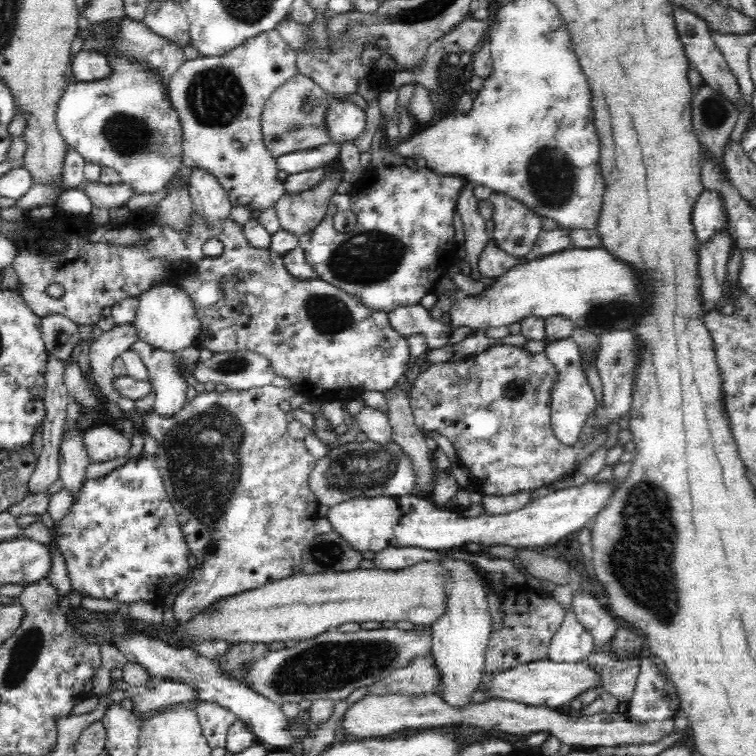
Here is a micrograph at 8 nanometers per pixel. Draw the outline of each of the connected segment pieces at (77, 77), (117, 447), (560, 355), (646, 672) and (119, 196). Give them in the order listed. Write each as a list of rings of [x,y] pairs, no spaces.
[[[86,46],[72,56],[71,66],[73,80],[80,82],[106,80],[115,74],[106,55]]]
[[[110,425],[87,428],[83,432],[83,443],[91,462],[108,462],[128,454],[131,440]]]
[[[571,337],[548,342],[545,354],[558,369],[558,382],[551,389],[551,427],[562,444],[573,445],[581,426],[586,424],[586,418],[595,412],[598,404],[582,369],[580,350]]]
[[[640,657],[640,674],[631,699],[627,701],[627,717],[632,722],[658,722],[673,719],[679,711],[680,700],[671,678],[666,679],[650,661]]]
[[[99,180],[96,182],[87,181],[86,188],[83,190],[90,198],[94,208],[106,208],[106,210],[124,206],[128,199],[134,195],[133,188],[123,182],[105,185]]]

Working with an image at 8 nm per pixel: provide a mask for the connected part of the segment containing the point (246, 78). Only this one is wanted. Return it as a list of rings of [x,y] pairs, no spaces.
[[[275,28],[270,32],[258,33],[258,36],[250,37],[243,44],[236,46],[230,52],[224,53],[222,56],[202,56],[192,60],[183,60],[176,73],[170,78],[168,84],[169,100],[172,103],[178,120],[182,127],[182,152],[183,152],[183,166],[201,168],[207,170],[212,176],[216,177],[217,183],[227,192],[229,203],[232,206],[247,206],[251,214],[256,215],[262,209],[273,207],[276,201],[284,194],[284,182],[278,179],[277,162],[268,148],[266,148],[265,141],[261,129],[261,110],[272,92],[274,92],[280,84],[291,80],[296,76],[297,70],[297,52],[289,45],[288,41],[281,36]]]

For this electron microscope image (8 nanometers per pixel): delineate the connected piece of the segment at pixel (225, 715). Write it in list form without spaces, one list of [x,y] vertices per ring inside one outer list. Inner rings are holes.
[[[200,700],[194,710],[210,749],[225,748],[228,729],[234,724],[237,716],[223,706],[204,700]]]

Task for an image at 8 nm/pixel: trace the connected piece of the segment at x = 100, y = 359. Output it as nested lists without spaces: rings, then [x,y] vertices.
[[[133,324],[114,325],[112,330],[104,332],[99,338],[90,339],[90,377],[97,388],[98,395],[103,397],[102,405],[106,414],[110,414],[117,426],[121,425],[123,414],[117,406],[119,395],[112,385],[115,377],[111,372],[111,366],[122,352],[131,350],[138,340],[139,337]]]

